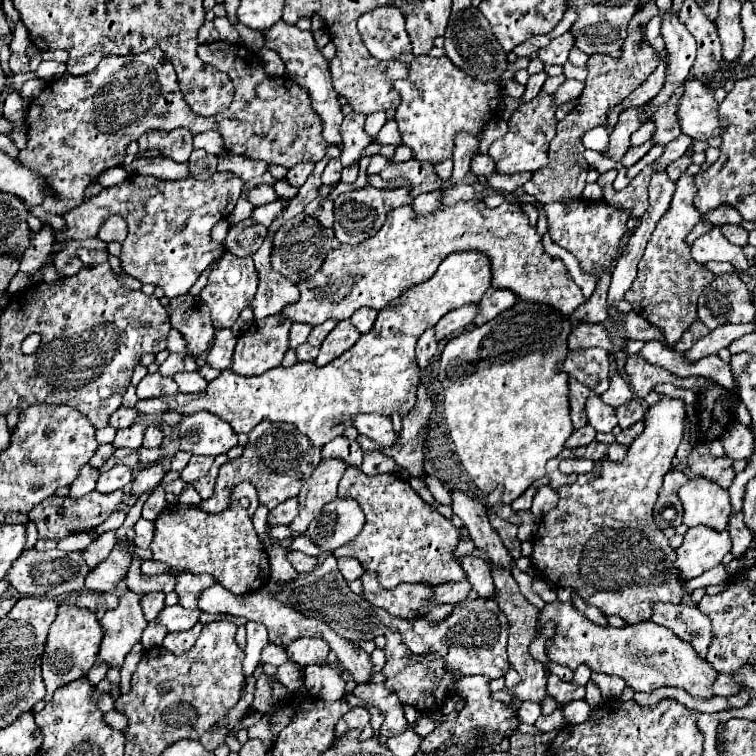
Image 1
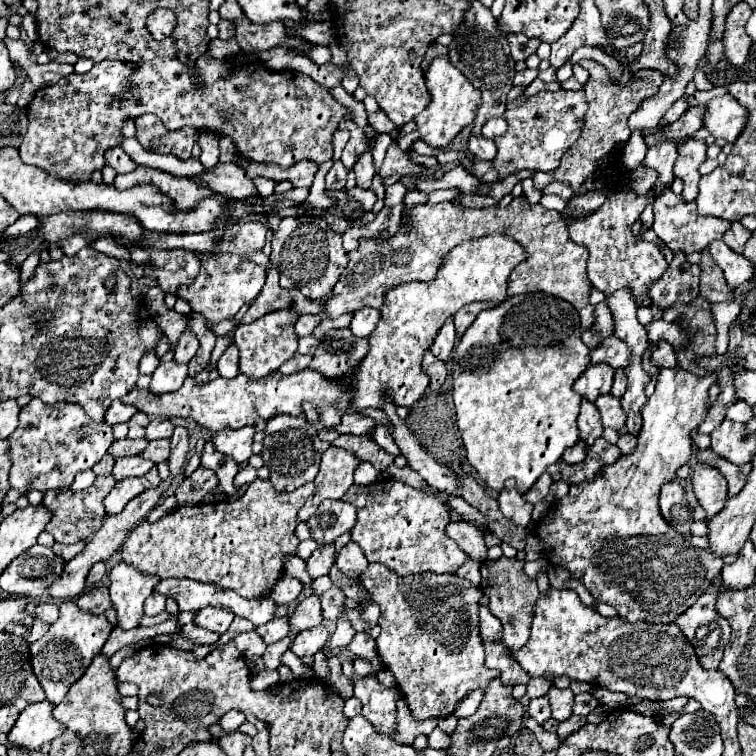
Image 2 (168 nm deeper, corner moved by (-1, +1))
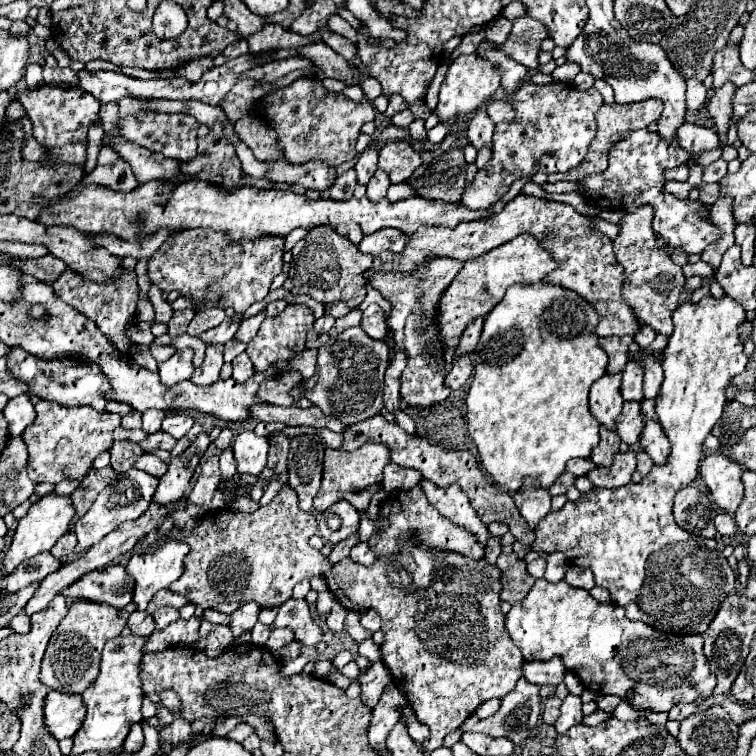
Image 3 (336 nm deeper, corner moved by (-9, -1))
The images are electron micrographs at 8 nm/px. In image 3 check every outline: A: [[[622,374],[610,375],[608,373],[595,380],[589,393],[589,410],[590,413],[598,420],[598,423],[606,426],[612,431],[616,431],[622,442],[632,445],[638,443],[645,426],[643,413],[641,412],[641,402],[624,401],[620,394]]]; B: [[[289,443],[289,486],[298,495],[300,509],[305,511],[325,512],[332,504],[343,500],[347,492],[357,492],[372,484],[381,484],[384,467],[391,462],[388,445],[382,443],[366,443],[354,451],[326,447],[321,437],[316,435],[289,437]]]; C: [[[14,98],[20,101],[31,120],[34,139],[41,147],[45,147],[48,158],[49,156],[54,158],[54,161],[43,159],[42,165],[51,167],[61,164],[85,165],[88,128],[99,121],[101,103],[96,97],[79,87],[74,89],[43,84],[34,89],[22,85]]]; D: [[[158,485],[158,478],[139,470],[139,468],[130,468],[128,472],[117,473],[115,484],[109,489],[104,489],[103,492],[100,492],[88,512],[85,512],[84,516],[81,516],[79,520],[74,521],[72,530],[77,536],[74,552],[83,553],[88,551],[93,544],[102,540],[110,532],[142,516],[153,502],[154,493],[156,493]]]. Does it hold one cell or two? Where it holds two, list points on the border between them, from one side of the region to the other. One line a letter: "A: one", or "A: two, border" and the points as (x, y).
A: two, border (624, 401), (618, 419), (615, 422), (616, 430)
B: two, border (327, 447), (323, 450), (320, 488), (312, 500), (313, 509)
C: one
D: one

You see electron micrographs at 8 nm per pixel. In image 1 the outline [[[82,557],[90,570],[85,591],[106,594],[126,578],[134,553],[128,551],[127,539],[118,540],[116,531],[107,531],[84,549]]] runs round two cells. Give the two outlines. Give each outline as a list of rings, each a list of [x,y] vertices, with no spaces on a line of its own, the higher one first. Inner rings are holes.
[[[107,531],[96,538],[82,552],[82,557],[89,570],[93,570],[99,563],[107,559],[109,553],[118,542],[116,531]]]
[[[127,539],[118,540],[105,561],[90,570],[85,577],[85,591],[106,594],[113,592],[123,578],[126,578],[134,557],[128,551]]]

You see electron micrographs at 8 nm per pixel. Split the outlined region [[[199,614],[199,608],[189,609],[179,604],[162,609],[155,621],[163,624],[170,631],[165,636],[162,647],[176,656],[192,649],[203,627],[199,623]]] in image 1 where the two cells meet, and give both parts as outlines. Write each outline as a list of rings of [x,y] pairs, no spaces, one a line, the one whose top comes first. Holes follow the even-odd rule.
[[[177,604],[162,609],[155,621],[163,624],[170,632],[190,631],[196,623],[199,623],[199,614],[199,608],[189,609]]]
[[[196,623],[190,631],[167,633],[162,647],[171,651],[173,655],[183,655],[183,653],[187,653],[187,651],[193,648],[193,645],[199,639],[202,627],[201,623]]]

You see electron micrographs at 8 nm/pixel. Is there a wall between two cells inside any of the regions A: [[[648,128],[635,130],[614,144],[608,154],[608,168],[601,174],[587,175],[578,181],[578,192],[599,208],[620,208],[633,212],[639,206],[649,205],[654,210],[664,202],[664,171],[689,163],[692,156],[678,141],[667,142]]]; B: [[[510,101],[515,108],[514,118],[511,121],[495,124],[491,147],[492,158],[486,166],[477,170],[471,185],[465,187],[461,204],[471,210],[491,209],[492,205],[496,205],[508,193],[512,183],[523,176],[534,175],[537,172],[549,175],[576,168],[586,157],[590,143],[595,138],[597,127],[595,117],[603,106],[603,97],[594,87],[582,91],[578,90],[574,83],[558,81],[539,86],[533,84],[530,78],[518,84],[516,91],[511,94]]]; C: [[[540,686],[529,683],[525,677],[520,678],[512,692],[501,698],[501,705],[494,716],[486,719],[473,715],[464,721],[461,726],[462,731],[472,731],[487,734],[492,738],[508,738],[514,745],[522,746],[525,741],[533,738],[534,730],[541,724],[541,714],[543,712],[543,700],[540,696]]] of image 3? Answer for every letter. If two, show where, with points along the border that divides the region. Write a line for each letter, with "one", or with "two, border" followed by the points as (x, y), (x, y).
A: one
B: one
C: one

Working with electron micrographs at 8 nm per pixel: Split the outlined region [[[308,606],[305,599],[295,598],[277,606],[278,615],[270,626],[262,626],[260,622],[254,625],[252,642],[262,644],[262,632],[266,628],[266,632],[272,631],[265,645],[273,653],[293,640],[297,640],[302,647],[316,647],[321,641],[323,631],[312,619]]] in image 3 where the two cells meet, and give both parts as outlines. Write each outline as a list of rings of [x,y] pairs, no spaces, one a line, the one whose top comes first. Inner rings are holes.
[[[295,598],[287,600],[281,606],[277,606],[278,615],[270,626],[262,626],[260,622],[254,625],[252,642],[262,644],[264,628],[268,632],[268,630],[273,630],[273,628],[288,627],[294,632],[295,640],[302,647],[316,647],[317,643],[321,641],[323,631],[312,619],[313,617],[308,606],[309,604],[305,599]]]
[[[288,627],[273,628],[269,635],[270,638],[268,638],[265,645],[273,653],[281,650],[283,646],[286,646],[286,644],[290,644],[295,640],[294,632]]]

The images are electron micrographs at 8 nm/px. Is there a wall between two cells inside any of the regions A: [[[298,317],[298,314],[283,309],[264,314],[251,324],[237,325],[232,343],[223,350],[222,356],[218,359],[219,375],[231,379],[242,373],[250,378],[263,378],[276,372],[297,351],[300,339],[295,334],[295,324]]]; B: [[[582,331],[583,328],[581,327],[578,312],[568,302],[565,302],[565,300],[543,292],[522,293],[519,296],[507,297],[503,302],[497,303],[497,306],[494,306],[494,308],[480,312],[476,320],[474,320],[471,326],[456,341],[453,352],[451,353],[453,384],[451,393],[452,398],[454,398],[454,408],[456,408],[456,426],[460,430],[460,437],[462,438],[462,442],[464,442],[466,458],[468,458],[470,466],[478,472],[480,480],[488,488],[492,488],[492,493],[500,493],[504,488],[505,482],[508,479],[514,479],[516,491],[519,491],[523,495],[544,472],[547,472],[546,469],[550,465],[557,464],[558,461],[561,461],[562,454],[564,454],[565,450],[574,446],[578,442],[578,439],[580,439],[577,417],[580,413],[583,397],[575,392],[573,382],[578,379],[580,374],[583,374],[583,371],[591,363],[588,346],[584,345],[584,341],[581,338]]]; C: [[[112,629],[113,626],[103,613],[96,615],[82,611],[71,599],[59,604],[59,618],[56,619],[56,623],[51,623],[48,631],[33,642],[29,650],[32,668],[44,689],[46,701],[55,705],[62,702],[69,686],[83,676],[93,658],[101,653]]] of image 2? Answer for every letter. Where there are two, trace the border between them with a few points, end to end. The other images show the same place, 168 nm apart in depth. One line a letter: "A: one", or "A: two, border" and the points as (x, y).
A: two, border (232, 341), (238, 351), (239, 372)
B: one
C: one

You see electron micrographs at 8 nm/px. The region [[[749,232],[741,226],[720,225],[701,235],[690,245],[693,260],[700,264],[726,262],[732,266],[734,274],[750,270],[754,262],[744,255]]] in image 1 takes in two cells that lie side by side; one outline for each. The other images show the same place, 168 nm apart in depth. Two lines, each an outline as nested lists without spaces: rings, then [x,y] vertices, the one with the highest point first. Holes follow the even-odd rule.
[[[720,225],[721,234],[725,236],[725,239],[729,241],[732,245],[736,245],[741,248],[747,246],[747,241],[749,237],[749,232],[747,232],[741,226],[735,225]]]
[[[720,226],[701,235],[690,245],[693,260],[700,264],[708,262],[726,262],[732,266],[734,274],[743,274],[750,270],[754,262],[744,255],[743,248],[732,245],[721,234]]]

